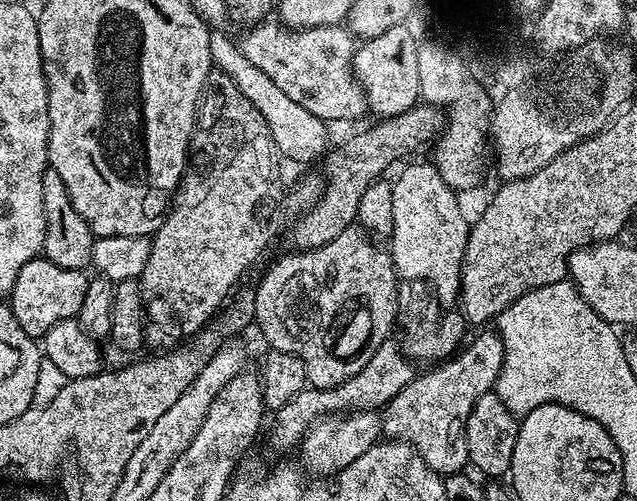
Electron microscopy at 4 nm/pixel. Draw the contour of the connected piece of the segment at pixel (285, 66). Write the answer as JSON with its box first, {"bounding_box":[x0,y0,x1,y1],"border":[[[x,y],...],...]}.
{"bounding_box":[241,18,368,120],"border":[[[268,18],[261,24],[246,29],[241,39],[245,58],[262,70],[282,92],[305,106],[317,118],[359,120],[368,115],[367,93],[355,76],[356,37],[346,27],[317,26],[316,28],[289,28],[282,22]]]}

